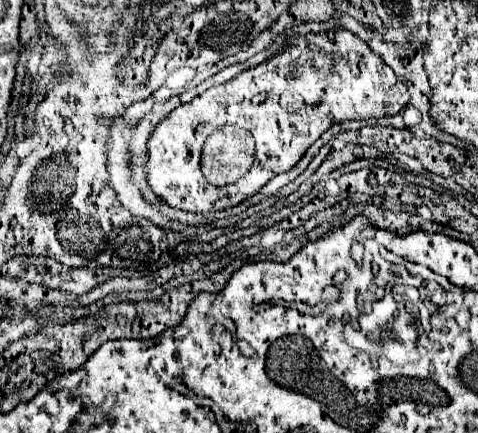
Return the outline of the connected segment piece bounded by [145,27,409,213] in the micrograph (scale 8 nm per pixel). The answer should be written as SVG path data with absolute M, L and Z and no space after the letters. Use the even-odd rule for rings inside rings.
M333 29L321 33L307 35L289 35L285 49L275 53L271 59L261 65L247 69L233 77L229 83L211 87L193 101L173 109L169 117L165 117L153 131L149 143L147 157L147 181L151 189L167 201L173 209L205 213L205 211L221 211L233 205L239 205L253 193L257 193L271 177L289 171L295 163L305 155L305 151L335 123L343 123L349 119L369 119L383 115L397 115L409 101L409 93L405 83L393 73L391 67L377 57L365 41L357 39L351 31ZM219 129L249 129L255 137L255 163L249 173L233 185L215 187L211 185L199 167L201 159L201 137L211 135L211 131Z

